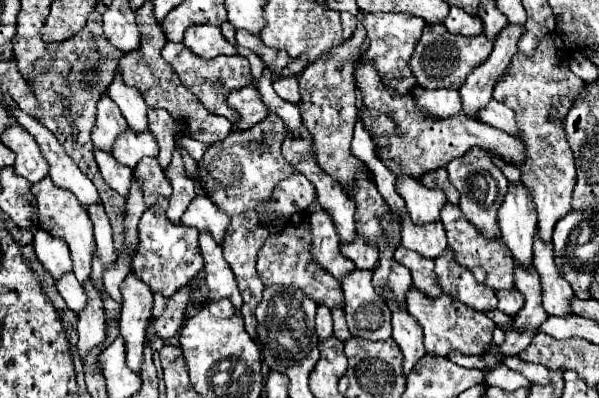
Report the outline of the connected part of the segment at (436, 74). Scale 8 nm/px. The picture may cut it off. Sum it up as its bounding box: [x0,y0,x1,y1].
[412,25,492,89]

